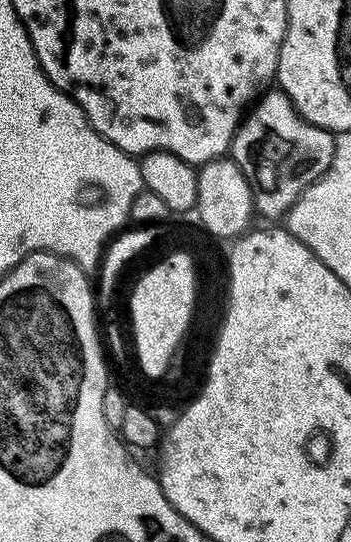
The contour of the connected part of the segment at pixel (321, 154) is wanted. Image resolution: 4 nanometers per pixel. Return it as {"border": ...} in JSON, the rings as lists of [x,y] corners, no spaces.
{"border":[[[275,88],[264,93],[250,107],[249,113],[240,121],[235,132],[235,139],[231,141],[230,157],[241,168],[251,186],[253,210],[263,218],[282,219],[292,204],[311,187],[316,180],[329,168],[335,151],[335,134],[329,130],[322,130],[319,126],[307,122],[295,111],[295,105],[287,99],[282,90]]]}

